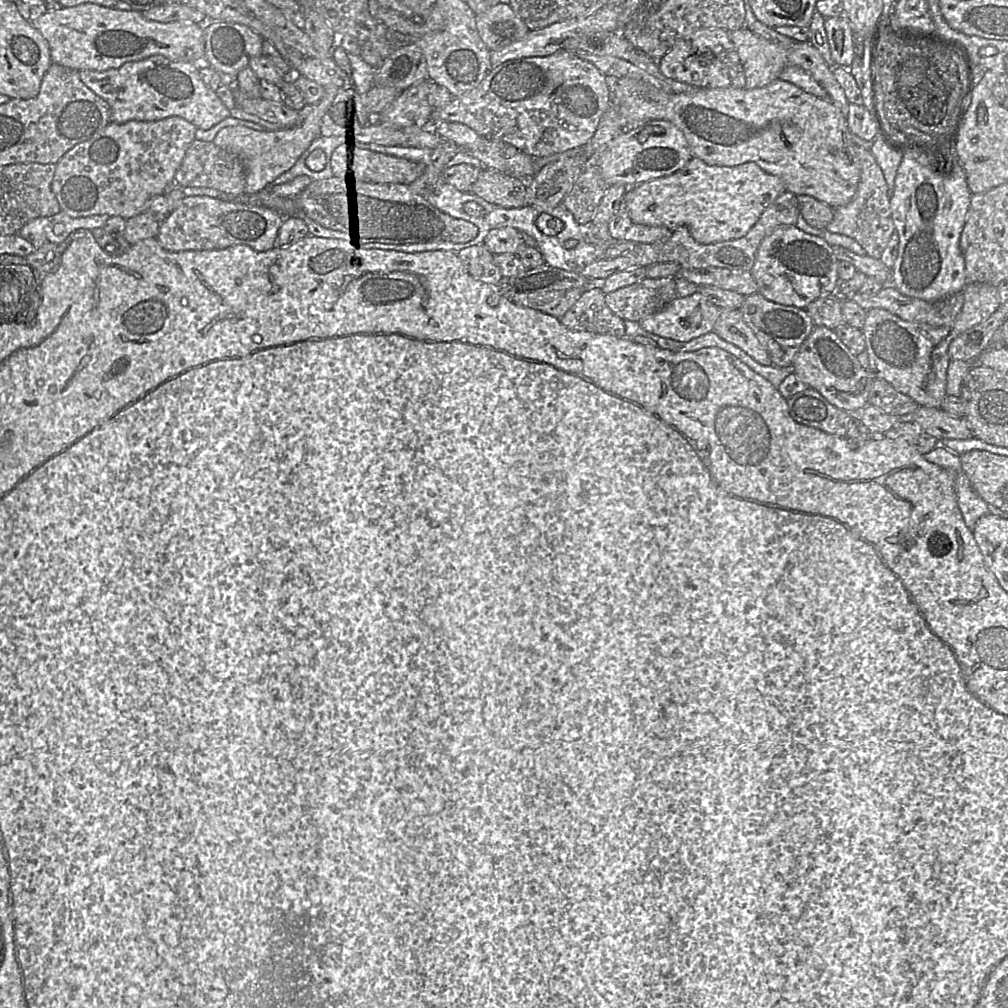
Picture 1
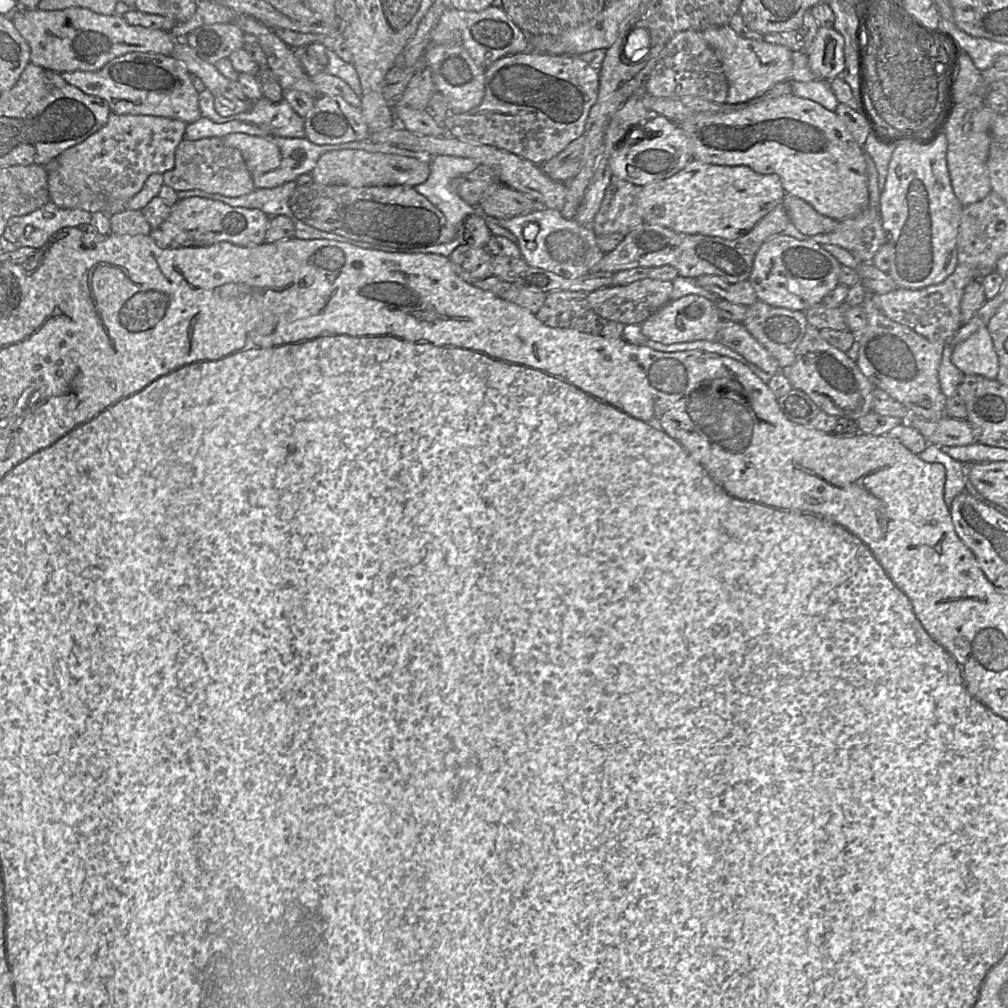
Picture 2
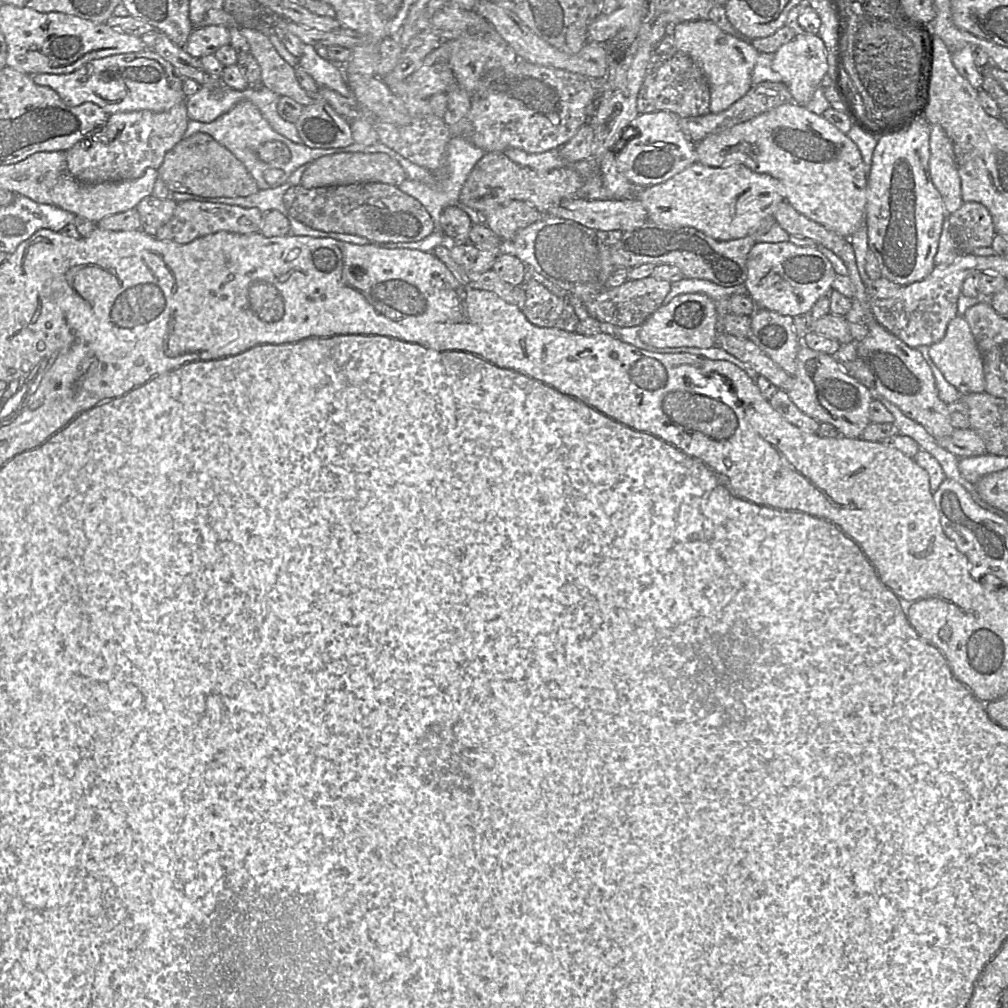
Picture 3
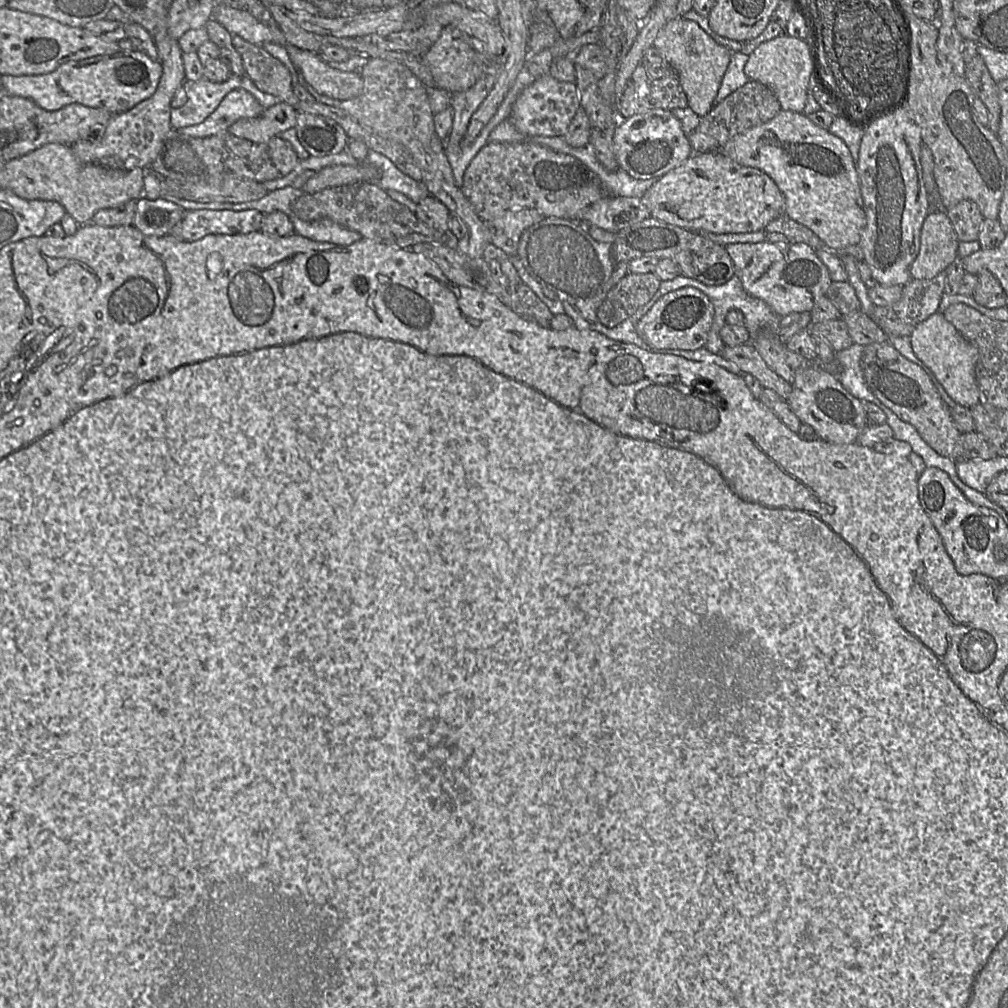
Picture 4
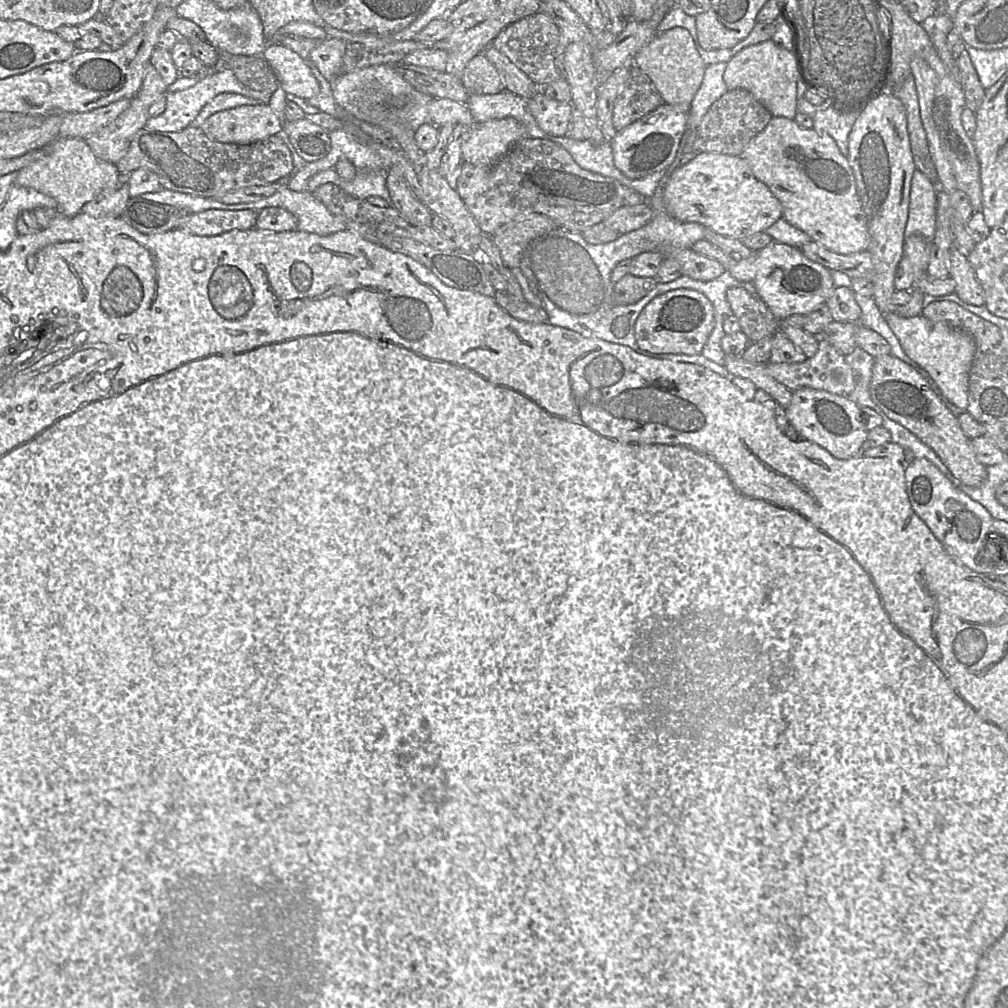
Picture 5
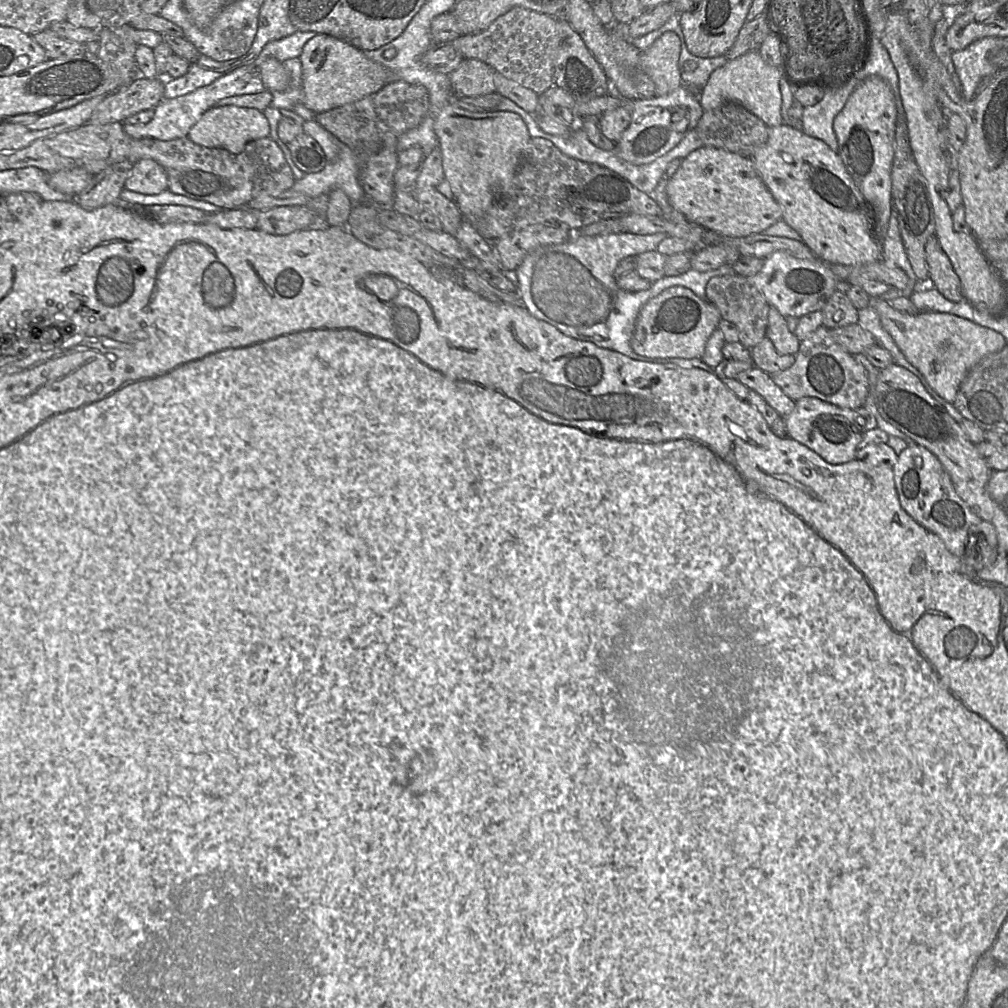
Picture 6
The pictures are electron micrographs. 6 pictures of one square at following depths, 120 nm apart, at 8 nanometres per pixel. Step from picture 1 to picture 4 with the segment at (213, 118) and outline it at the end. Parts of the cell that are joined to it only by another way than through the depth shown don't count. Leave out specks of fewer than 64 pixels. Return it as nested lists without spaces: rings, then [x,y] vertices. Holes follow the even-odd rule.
[[[122,50],[111,55],[69,61],[47,74],[1,75],[1,82],[9,94],[29,99],[47,111],[78,103],[118,114],[151,97],[158,86],[162,72],[161,63],[152,60],[145,53]]]

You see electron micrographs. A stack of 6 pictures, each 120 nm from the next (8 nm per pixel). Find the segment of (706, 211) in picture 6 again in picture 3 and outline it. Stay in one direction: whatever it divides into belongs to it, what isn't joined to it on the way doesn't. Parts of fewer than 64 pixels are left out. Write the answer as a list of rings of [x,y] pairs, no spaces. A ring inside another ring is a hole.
[[[699,161],[660,184],[641,190],[638,199],[645,207],[648,220],[656,223],[692,227],[716,240],[742,238],[754,232],[763,221],[773,218],[779,203],[784,199],[781,183],[766,173],[757,173],[743,164],[711,167]]]

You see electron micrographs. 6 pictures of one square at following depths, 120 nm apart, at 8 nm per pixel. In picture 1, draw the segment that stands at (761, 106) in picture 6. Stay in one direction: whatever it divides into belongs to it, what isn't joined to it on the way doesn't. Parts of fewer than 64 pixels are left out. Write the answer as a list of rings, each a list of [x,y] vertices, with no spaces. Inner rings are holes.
[[[846,16],[827,18],[824,28],[831,52],[832,66],[850,67],[854,60],[854,32]]]

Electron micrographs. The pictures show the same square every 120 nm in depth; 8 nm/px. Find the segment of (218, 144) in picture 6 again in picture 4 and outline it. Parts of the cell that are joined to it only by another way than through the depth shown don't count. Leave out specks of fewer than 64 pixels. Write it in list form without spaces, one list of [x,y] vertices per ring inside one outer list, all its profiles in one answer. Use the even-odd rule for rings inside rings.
[[[280,101],[264,109],[258,117],[237,120],[228,128],[228,133],[255,143],[263,143],[294,128],[296,120],[297,111],[289,104]]]

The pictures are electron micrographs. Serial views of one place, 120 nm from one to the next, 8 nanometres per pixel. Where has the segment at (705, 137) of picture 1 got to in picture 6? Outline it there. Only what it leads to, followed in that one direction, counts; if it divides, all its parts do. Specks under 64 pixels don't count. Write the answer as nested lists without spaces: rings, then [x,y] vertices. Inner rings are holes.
[[[781,124],[768,128],[768,139],[750,158],[760,179],[782,209],[782,220],[827,264],[846,266],[882,257],[880,225],[870,203],[853,182],[840,155],[823,141]]]

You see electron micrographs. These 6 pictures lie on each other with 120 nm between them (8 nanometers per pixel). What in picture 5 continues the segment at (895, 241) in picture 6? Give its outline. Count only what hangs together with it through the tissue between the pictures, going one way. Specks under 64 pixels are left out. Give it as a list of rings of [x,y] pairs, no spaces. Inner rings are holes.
[[[915,170],[910,191],[905,238],[918,234],[931,240],[936,230],[936,187],[922,172]]]

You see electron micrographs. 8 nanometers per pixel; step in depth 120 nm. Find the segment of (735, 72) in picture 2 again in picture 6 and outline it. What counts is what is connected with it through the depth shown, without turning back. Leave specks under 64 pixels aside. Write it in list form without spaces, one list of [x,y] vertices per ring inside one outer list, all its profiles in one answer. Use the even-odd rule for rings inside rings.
[[[672,31],[658,37],[645,51],[641,51],[640,68],[655,84],[655,97],[664,96],[681,85],[679,59],[680,38]]]

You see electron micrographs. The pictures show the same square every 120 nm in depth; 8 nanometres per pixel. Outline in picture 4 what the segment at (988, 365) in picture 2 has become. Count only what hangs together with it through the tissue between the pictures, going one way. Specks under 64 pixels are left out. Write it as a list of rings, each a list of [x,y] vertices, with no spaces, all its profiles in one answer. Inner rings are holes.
[[[938,311],[919,323],[909,339],[915,355],[931,370],[956,404],[971,408],[979,403],[979,388],[975,376],[978,349],[945,319],[942,312]]]

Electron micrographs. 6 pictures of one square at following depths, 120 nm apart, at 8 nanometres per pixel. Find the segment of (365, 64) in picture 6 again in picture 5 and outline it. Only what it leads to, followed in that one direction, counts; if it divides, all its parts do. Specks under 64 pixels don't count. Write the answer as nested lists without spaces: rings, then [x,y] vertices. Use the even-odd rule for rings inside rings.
[[[326,37],[311,51],[307,61],[332,83],[342,73],[344,52],[345,41],[341,38]]]

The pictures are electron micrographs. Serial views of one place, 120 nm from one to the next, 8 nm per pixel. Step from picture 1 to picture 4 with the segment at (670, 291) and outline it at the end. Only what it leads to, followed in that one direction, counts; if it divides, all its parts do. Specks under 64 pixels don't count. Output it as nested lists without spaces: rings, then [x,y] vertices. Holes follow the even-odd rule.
[[[654,273],[627,274],[612,287],[597,310],[599,321],[614,328],[645,306],[659,289],[661,280]]]

